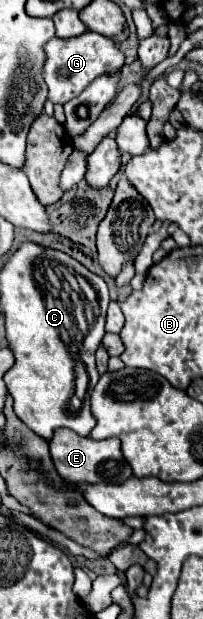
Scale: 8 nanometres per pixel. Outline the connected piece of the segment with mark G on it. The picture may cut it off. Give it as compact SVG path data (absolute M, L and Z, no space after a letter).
M84 32L82 36L74 36L66 40L52 38L44 46L44 50L46 50L44 80L48 84L48 98L54 104L66 104L74 96L78 96L96 76L110 74L120 66L124 66L124 54L120 52L120 48L112 40L96 32Z

